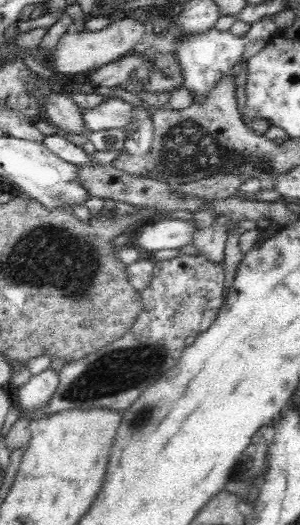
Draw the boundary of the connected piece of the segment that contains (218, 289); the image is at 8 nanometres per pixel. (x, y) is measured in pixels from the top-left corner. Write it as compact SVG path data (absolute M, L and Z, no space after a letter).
M179 254L153 264L152 282L141 291L144 310L129 332L83 359L66 363L45 411L36 411L32 419L66 408L113 408L123 412L150 385L171 373L182 350L212 324L224 302L224 261L214 263L200 254Z

